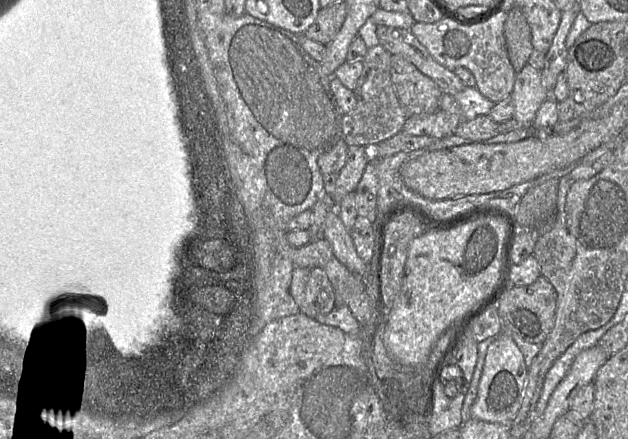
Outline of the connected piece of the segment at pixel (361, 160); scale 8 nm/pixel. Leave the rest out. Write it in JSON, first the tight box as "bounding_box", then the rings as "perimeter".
{"bounding_box":[330,145,368,207],"perimeter":[[[350,145],[348,148],[346,163],[340,170],[340,173],[336,181],[335,191],[332,195],[330,195],[331,207],[332,205],[336,206],[347,194],[351,192],[355,192],[358,186],[358,183],[360,182],[363,176],[364,170],[367,164],[368,164],[367,148],[365,148],[364,146],[359,146],[359,145]]]}

